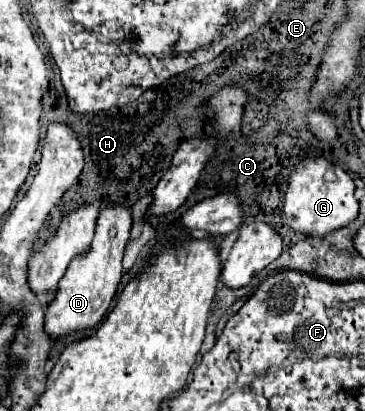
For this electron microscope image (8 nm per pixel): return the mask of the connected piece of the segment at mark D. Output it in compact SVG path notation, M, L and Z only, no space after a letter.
M110 205L100 209L96 233L92 239L92 249L84 257L76 257L76 261L72 261L68 273L60 281L56 299L46 309L44 331L52 339L84 335L92 327L96 327L98 321L104 317L122 277L122 255L130 239L130 227L132 227L132 215L126 207Z

